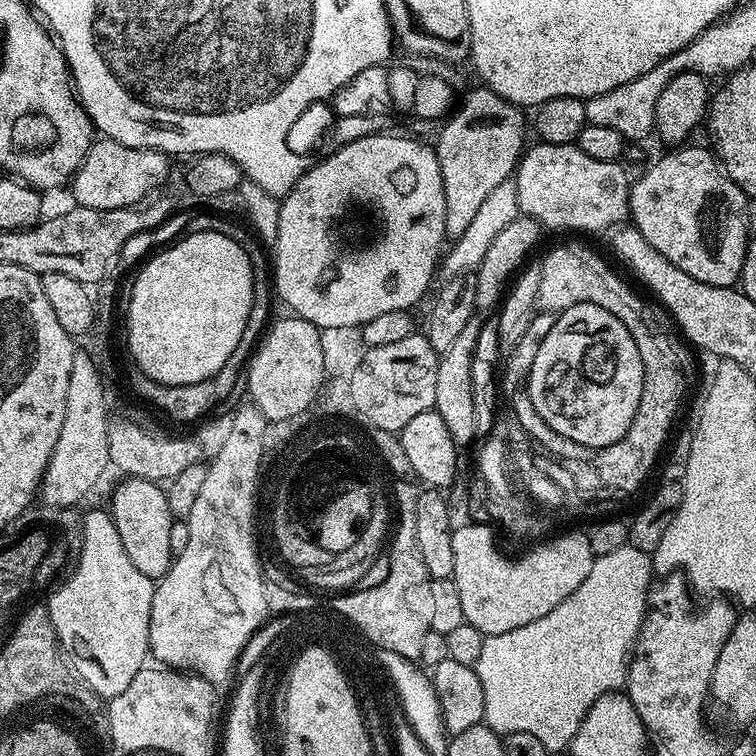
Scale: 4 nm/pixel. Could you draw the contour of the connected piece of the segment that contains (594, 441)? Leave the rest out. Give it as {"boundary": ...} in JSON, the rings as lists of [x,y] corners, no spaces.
{"boundary":[[[596,305],[570,306],[555,317],[550,332],[542,340],[526,379],[526,399],[542,422],[592,422],[592,434],[580,444],[589,450],[608,447],[623,438],[633,422],[642,393],[640,365],[638,346],[614,314]]]}

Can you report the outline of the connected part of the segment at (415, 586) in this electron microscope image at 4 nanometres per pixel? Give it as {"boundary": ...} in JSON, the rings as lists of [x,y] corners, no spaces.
{"boundary":[[[396,480],[396,500],[394,496],[394,516],[400,521],[395,521],[394,531],[390,536],[390,547],[388,554],[388,573],[381,578],[377,584],[369,588],[357,587],[355,590],[348,590],[345,596],[340,596],[334,604],[335,611],[344,616],[355,628],[362,626],[361,635],[371,644],[372,648],[380,652],[393,652],[402,658],[416,662],[422,654],[422,641],[425,640],[429,626],[427,622],[427,611],[425,601],[422,599],[426,590],[426,582],[430,579],[426,570],[426,562],[422,562],[422,554],[418,551],[418,538],[414,534],[414,506],[418,503],[418,494],[421,489],[410,481]]]}

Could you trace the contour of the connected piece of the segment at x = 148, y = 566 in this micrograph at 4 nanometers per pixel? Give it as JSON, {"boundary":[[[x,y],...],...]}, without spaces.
{"boundary":[[[124,478],[119,482],[121,484],[112,492],[110,515],[122,538],[122,546],[126,546],[126,555],[130,557],[130,562],[134,562],[136,569],[142,570],[142,574],[146,574],[153,582],[159,581],[171,569],[174,559],[174,554],[170,550],[170,526],[174,517],[168,505],[168,493],[155,480]]]}

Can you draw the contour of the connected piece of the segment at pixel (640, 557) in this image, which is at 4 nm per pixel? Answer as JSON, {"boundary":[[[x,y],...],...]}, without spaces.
{"boundary":[[[623,544],[610,554],[595,557],[590,566],[590,574],[586,574],[582,586],[578,586],[578,590],[574,590],[574,594],[570,594],[570,598],[566,598],[566,602],[558,602],[558,606],[554,606],[554,610],[550,610],[550,614],[538,618],[538,622],[526,622],[526,626],[518,626],[518,630],[506,630],[506,634],[485,636],[482,642],[482,654],[478,657],[475,667],[478,678],[482,681],[482,695],[486,698],[484,723],[501,737],[510,734],[534,734],[534,738],[538,738],[538,742],[542,742],[542,746],[546,746],[549,753],[556,754],[563,748],[565,751],[571,745],[574,734],[578,734],[578,730],[582,726],[582,718],[586,718],[590,706],[594,706],[594,702],[598,702],[598,698],[619,693],[627,685],[630,653],[635,649],[636,641],[640,639],[640,628],[644,624],[644,614],[649,609],[648,594],[653,583],[654,569],[651,555],[638,550],[633,544]]]}

